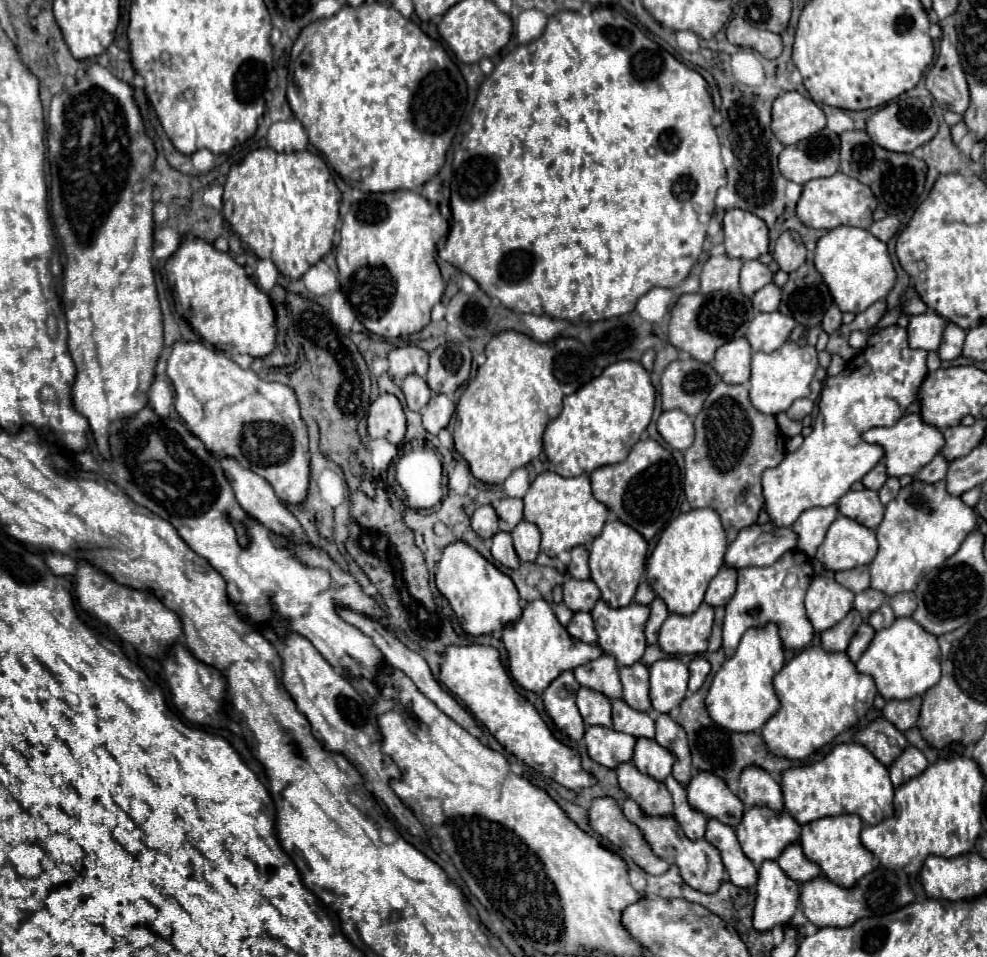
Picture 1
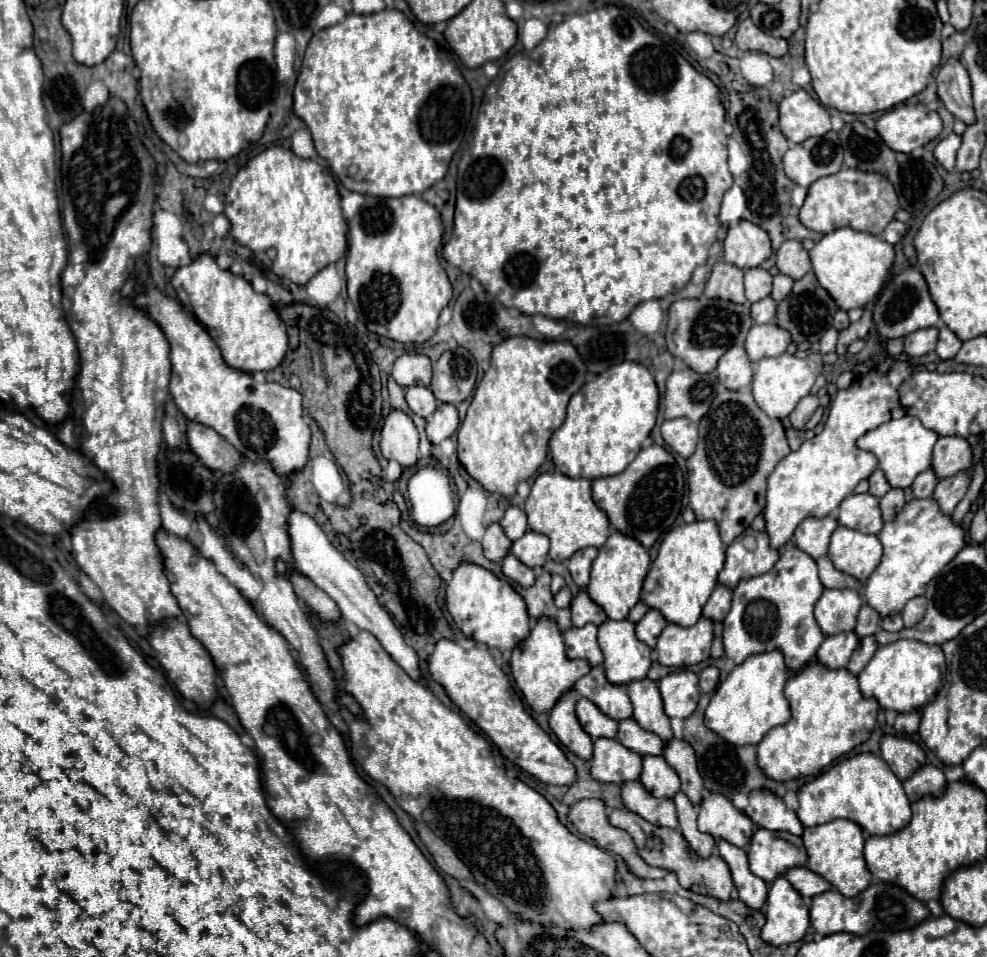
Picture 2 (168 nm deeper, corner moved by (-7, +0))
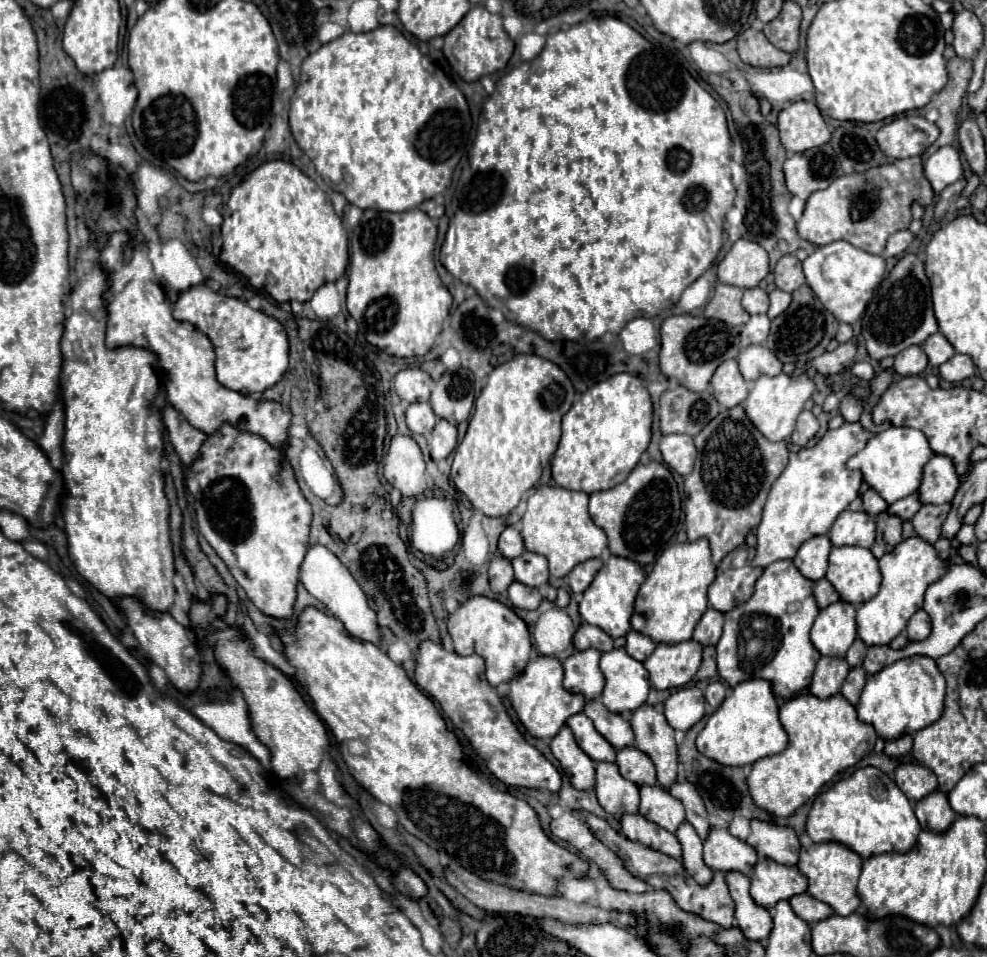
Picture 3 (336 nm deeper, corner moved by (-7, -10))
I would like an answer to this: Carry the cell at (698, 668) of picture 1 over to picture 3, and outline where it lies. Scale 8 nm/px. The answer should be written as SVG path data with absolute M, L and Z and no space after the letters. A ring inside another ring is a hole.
M712 681L712 683L704 689L704 697L706 697L706 703L716 709L718 703L722 703L722 699L726 697L726 687L724 687L720 681Z

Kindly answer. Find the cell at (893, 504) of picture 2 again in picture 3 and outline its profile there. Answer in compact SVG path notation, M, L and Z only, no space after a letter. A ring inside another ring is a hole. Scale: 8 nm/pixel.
M882 511L876 517L876 541L872 553L880 559L886 551L890 551L896 543L902 541L902 521L898 515Z

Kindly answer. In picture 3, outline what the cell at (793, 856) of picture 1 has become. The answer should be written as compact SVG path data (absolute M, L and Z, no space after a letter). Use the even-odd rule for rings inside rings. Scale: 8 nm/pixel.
M800 893L790 899L790 905L794 913L804 919L806 923L816 923L818 919L826 919L826 915L832 915L832 907L828 903L822 903L814 899L810 893Z

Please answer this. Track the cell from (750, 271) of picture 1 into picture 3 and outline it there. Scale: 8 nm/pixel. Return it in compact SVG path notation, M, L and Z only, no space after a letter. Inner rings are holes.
M752 287L752 289L746 289L744 291L744 297L742 297L742 307L750 313L750 315L756 315L756 313L766 313L768 311L768 293L760 287Z

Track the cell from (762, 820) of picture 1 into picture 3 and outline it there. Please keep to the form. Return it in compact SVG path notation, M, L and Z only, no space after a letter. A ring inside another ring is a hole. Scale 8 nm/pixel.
M760 859L752 871L752 897L762 907L774 907L780 899L806 891L806 877L796 865L774 863L772 859Z

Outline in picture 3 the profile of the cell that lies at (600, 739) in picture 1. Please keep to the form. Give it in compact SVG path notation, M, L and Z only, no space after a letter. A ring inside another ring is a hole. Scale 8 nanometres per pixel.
M600 761L596 763L596 795L604 811L614 817L622 817L624 813L638 813L640 793L638 785L624 779L618 771L616 763Z

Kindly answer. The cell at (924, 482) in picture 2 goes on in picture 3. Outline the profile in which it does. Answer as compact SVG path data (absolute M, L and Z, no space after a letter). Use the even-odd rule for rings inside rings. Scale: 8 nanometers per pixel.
M916 491L916 493L912 493L912 495L908 495L908 497L892 503L888 509L890 509L892 513L900 515L902 519L912 519L920 507L922 507L922 503L920 503L920 493Z

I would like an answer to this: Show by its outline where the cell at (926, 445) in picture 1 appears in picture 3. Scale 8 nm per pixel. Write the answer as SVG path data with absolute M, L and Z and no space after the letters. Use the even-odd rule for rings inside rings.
M888 427L886 431L876 433L862 451L858 451L850 461L846 463L850 469L860 469L864 475L864 481L876 489L888 505L896 503L898 499L914 493L922 483L924 465L930 461L934 451L928 445L926 435L920 429L912 427Z

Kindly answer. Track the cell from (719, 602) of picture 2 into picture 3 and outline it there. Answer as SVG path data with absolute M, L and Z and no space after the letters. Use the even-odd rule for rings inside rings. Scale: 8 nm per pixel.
M710 607L698 621L692 639L702 645L716 645L722 635L722 623L724 623L724 613Z

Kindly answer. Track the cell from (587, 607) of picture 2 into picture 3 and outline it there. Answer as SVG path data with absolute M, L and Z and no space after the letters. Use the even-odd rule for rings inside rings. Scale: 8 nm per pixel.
M582 623L574 635L574 647L576 647L576 651L590 649L590 647L594 647L598 651L610 651L614 645L612 645L612 637L606 635L600 627Z

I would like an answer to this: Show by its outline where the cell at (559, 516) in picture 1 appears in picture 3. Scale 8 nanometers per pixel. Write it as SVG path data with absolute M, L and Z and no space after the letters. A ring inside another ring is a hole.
M550 485L538 487L528 497L528 507L522 517L522 537L528 551L548 559L552 577L566 577L574 565L600 557L608 547L606 533L588 515L588 495L584 491L568 491Z

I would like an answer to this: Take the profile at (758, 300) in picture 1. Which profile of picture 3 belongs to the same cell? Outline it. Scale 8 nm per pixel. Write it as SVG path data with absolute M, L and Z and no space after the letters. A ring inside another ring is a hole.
M752 315L750 321L742 327L742 347L752 343L764 343L766 335L770 331L770 319L768 315Z

